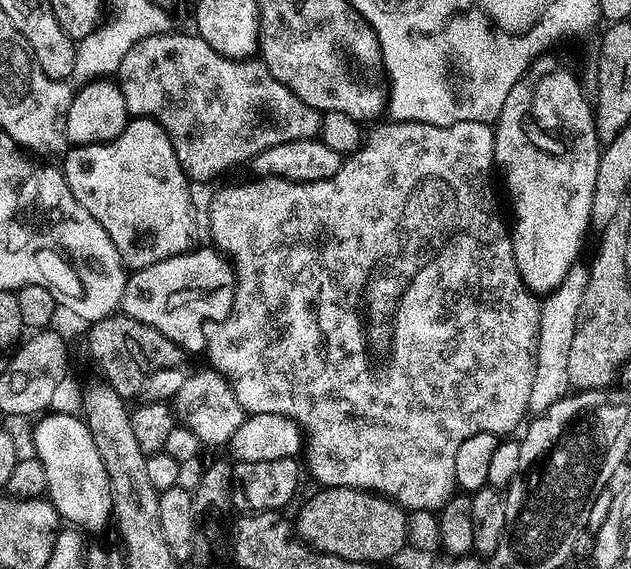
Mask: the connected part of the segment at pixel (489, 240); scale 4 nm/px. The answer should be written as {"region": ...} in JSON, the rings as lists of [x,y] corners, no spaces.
{"region":[[[401,121],[401,122],[392,122],[392,123],[389,123],[389,125],[390,125],[390,126],[389,126],[389,128],[376,128],[376,129],[374,129],[374,130],[373,130],[373,132],[372,132],[372,137],[370,137],[370,138],[369,138],[369,140],[368,140],[368,137],[367,137],[367,140],[366,140],[366,143],[365,143],[365,144],[364,144],[364,145],[363,145],[363,148],[362,148],[362,149],[361,149],[361,150],[360,150],[360,151],[358,151],[358,152],[353,152],[353,153],[351,153],[351,156],[350,156],[350,158],[348,158],[348,159],[345,159],[345,160],[344,160],[344,161],[343,161],[343,163],[341,163],[341,166],[340,166],[340,169],[339,169],[339,170],[338,170],[338,174],[334,174],[334,178],[330,178],[330,179],[329,179],[329,180],[323,180],[323,181],[322,181],[322,182],[310,182],[310,183],[309,183],[309,184],[294,184],[294,183],[292,183],[292,182],[290,182],[290,181],[289,181],[289,180],[273,180],[273,179],[271,179],[271,178],[260,178],[260,179],[257,179],[257,180],[256,180],[256,181],[255,181],[255,182],[252,182],[252,183],[256,183],[256,184],[242,184],[242,185],[240,185],[240,186],[239,186],[239,187],[238,187],[238,188],[226,188],[226,189],[224,189],[224,190],[223,190],[223,191],[222,191],[222,192],[220,192],[220,193],[218,193],[218,194],[217,194],[217,196],[216,196],[216,197],[214,197],[214,198],[213,198],[213,200],[212,200],[212,209],[210,209],[210,210],[209,210],[209,212],[208,212],[208,228],[209,228],[209,230],[210,230],[210,231],[212,231],[212,240],[213,240],[213,241],[212,241],[212,240],[211,240],[211,243],[212,243],[212,244],[213,244],[213,245],[215,245],[215,247],[216,247],[216,248],[217,248],[217,249],[220,249],[220,250],[223,250],[223,251],[224,251],[224,252],[225,252],[225,253],[227,253],[227,255],[228,255],[228,256],[229,256],[229,257],[232,257],[232,258],[233,258],[233,259],[234,259],[234,266],[235,266],[235,270],[236,270],[236,286],[237,286],[237,290],[236,290],[236,302],[235,302],[235,306],[234,306],[234,307],[233,307],[233,308],[232,308],[232,314],[231,314],[231,316],[230,316],[230,317],[229,317],[229,318],[228,318],[228,319],[227,319],[227,320],[225,320],[225,321],[224,321],[224,323],[223,323],[223,324],[221,324],[221,325],[219,325],[219,328],[218,328],[218,331],[217,331],[217,332],[220,332],[220,333],[218,333],[218,334],[217,334],[217,336],[216,336],[216,333],[215,333],[215,335],[213,335],[213,336],[212,336],[212,337],[211,337],[211,339],[209,339],[209,341],[208,341],[208,347],[207,347],[207,349],[206,349],[206,356],[209,356],[209,358],[210,358],[210,359],[212,359],[212,364],[211,364],[211,367],[212,367],[212,368],[213,368],[213,369],[215,369],[215,371],[217,371],[217,372],[219,372],[219,373],[220,373],[220,375],[221,375],[221,376],[224,376],[224,377],[226,377],[226,378],[227,378],[227,380],[229,380],[229,382],[230,382],[230,383],[232,383],[232,389],[233,389],[233,390],[235,390],[235,394],[236,394],[236,397],[237,397],[237,398],[238,398],[238,402],[239,402],[239,403],[240,403],[240,404],[241,404],[241,406],[243,406],[243,407],[244,407],[244,410],[245,410],[245,413],[248,413],[248,414],[251,414],[251,415],[253,415],[253,416],[257,416],[257,415],[258,415],[258,414],[282,414],[282,415],[283,415],[283,416],[285,416],[285,417],[286,417],[286,418],[290,418],[290,419],[291,419],[291,420],[295,420],[295,421],[296,421],[296,422],[297,422],[297,423],[298,423],[298,424],[299,424],[299,425],[300,425],[300,427],[301,427],[301,429],[303,429],[303,431],[304,431],[304,432],[305,432],[305,433],[307,433],[307,435],[308,435],[308,436],[309,436],[309,440],[308,440],[308,442],[309,442],[309,444],[308,444],[308,449],[307,449],[307,452],[308,452],[308,451],[309,451],[309,452],[308,452],[308,464],[307,464],[307,460],[306,460],[306,468],[307,468],[307,471],[308,471],[308,468],[309,468],[309,470],[310,470],[310,471],[312,471],[312,474],[313,474],[313,476],[314,476],[314,477],[315,477],[315,478],[316,478],[316,479],[317,479],[317,480],[318,480],[318,481],[319,481],[319,482],[320,482],[320,483],[321,483],[321,484],[320,484],[320,485],[322,485],[322,486],[323,486],[323,487],[324,487],[324,488],[363,488],[363,489],[364,489],[364,491],[365,491],[365,492],[378,492],[378,493],[381,493],[381,494],[383,494],[383,495],[385,495],[385,496],[387,496],[387,497],[388,497],[388,499],[389,499],[389,500],[395,500],[395,501],[396,501],[396,503],[397,503],[397,504],[399,504],[399,505],[400,505],[400,507],[401,507],[401,508],[403,508],[403,509],[405,509],[405,510],[407,510],[407,511],[408,511],[408,512],[409,512],[409,513],[413,513],[413,512],[417,512],[417,511],[418,511],[418,510],[430,510],[430,511],[431,511],[431,512],[436,512],[436,511],[437,511],[437,510],[439,510],[439,509],[441,509],[441,508],[443,508],[443,507],[444,507],[444,503],[445,503],[445,502],[447,502],[447,500],[448,500],[448,498],[449,498],[449,496],[451,496],[451,495],[453,495],[453,492],[454,492],[454,489],[455,489],[455,488],[456,488],[456,479],[455,479],[455,478],[454,478],[454,458],[455,458],[455,456],[456,456],[456,455],[458,455],[458,446],[462,446],[462,442],[466,442],[466,438],[474,438],[474,434],[508,434],[508,433],[511,433],[511,432],[508,432],[508,431],[510,431],[510,430],[511,430],[511,428],[516,428],[516,427],[518,427],[518,428],[517,428],[517,429],[519,429],[519,428],[520,428],[520,427],[521,427],[521,424],[520,424],[520,419],[522,419],[522,418],[523,418],[523,416],[526,416],[526,413],[527,413],[527,412],[528,412],[528,403],[529,403],[529,402],[530,402],[530,390],[531,390],[531,389],[532,389],[532,387],[533,387],[533,386],[534,386],[534,366],[535,366],[535,365],[536,365],[536,339],[537,339],[537,338],[538,338],[538,326],[539,326],[539,325],[540,325],[540,305],[541,305],[541,301],[540,301],[540,300],[539,300],[539,299],[538,299],[538,296],[537,296],[537,293],[535,293],[535,292],[532,292],[532,291],[531,291],[531,290],[530,290],[530,289],[529,289],[529,288],[528,288],[528,287],[527,287],[527,285],[525,285],[525,284],[524,284],[524,278],[523,278],[523,276],[522,276],[522,274],[521,274],[521,273],[520,273],[520,271],[519,271],[519,270],[518,270],[518,266],[517,266],[517,265],[516,265],[516,259],[515,259],[515,258],[514,258],[514,246],[513,246],[513,245],[512,245],[512,233],[511,233],[511,231],[510,231],[510,224],[509,224],[509,221],[507,221],[507,222],[506,222],[506,221],[504,221],[504,216],[503,216],[503,214],[502,214],[502,213],[500,213],[500,200],[499,200],[499,198],[498,198],[498,197],[496,197],[496,184],[495,184],[495,182],[494,182],[494,181],[492,181],[492,168],[493,168],[493,169],[494,169],[494,165],[495,165],[495,164],[496,164],[496,133],[495,133],[495,131],[494,131],[494,128],[493,128],[493,125],[492,125],[492,124],[483,124],[483,123],[482,123],[482,122],[454,122],[454,123],[453,123],[453,124],[451,124],[451,125],[450,125],[450,126],[434,126],[434,125],[433,125],[433,124],[422,124],[422,123],[420,123],[420,122],[404,122],[404,121]]]}

